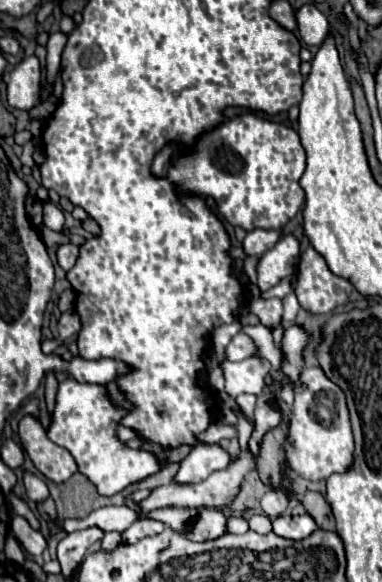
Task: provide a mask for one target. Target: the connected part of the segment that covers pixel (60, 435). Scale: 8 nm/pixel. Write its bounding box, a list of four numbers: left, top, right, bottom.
[46,378,166,496]

